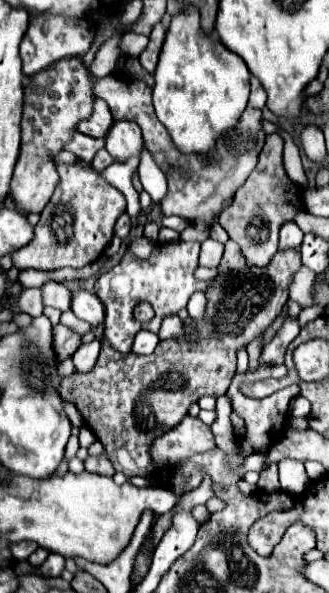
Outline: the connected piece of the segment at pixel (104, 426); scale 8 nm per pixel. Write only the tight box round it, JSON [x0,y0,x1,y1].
[61,240,299,476]

